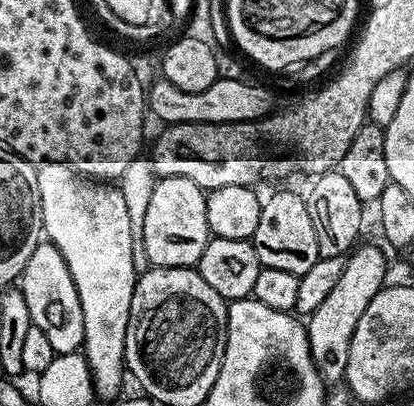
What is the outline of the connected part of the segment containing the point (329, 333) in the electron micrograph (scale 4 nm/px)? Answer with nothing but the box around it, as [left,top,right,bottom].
[307,243,389,385]

